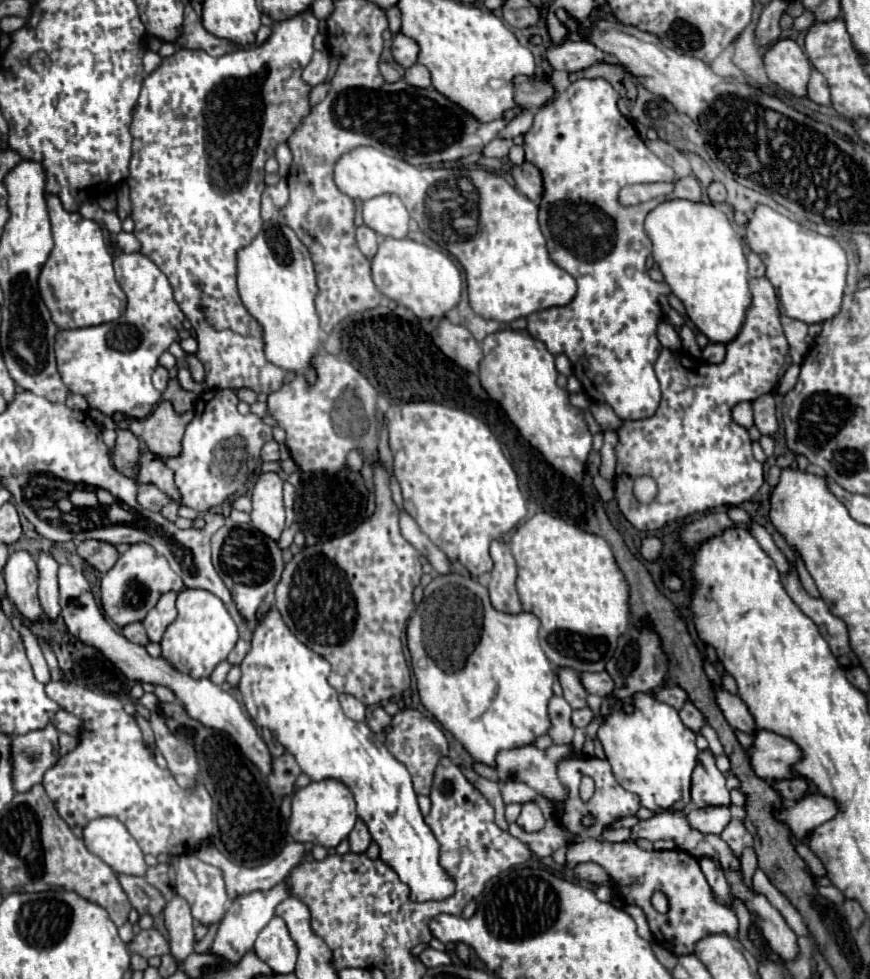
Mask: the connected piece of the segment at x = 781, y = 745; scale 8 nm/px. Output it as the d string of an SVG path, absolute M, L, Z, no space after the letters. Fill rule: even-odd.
M757 730L753 734L753 746L747 750L747 756L753 772L759 778L775 782L793 776L791 766L795 764L795 760L799 760L801 750L795 742L779 734Z

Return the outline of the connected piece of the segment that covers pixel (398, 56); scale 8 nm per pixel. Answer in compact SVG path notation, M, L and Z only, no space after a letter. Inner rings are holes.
M399 32L399 34L395 36L395 40L393 40L391 52L393 52L393 58L395 58L397 64L401 64L403 68L409 68L411 64L417 62L419 44L417 44L413 38L409 38L409 36L405 36L405 34Z

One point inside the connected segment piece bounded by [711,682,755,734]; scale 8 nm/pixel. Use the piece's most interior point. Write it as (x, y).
(737, 714)

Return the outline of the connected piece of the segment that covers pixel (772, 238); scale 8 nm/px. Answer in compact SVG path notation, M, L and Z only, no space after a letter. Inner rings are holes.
M757 206L747 222L745 240L755 254L767 256L763 258L767 276L773 280L781 308L789 318L811 326L839 314L847 284L847 256L835 238L821 236L769 206Z

